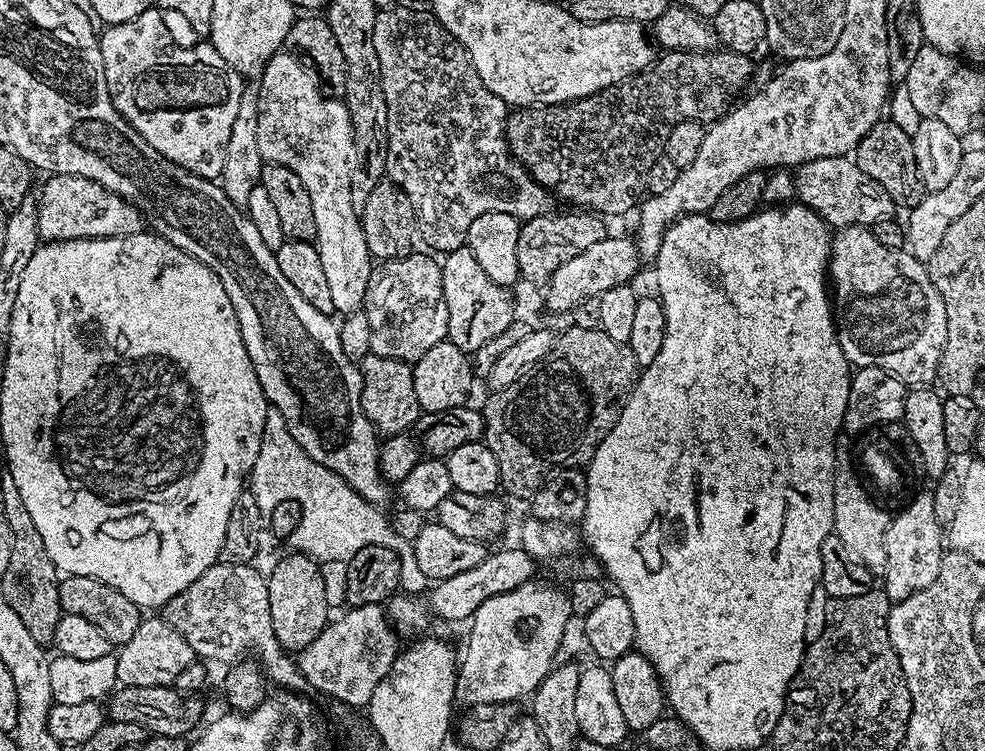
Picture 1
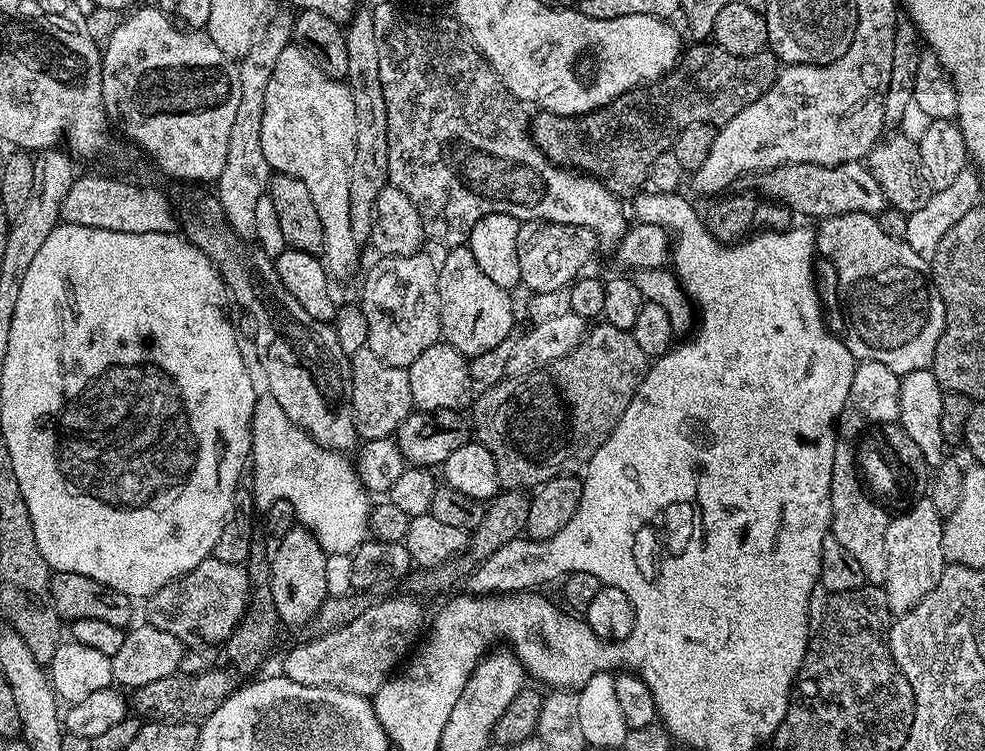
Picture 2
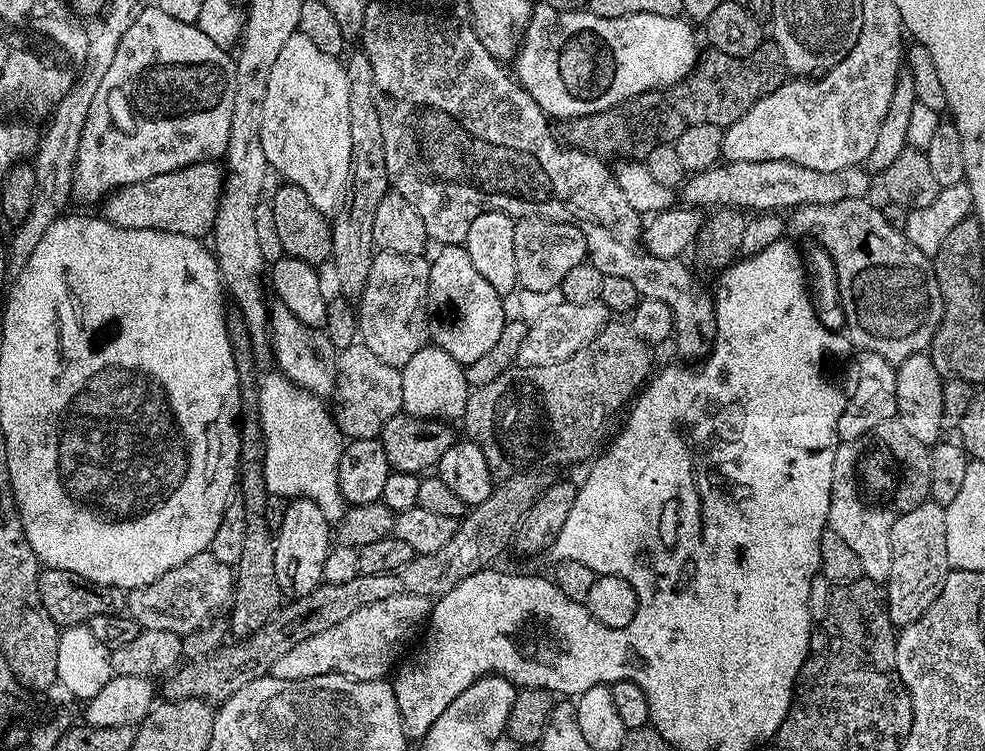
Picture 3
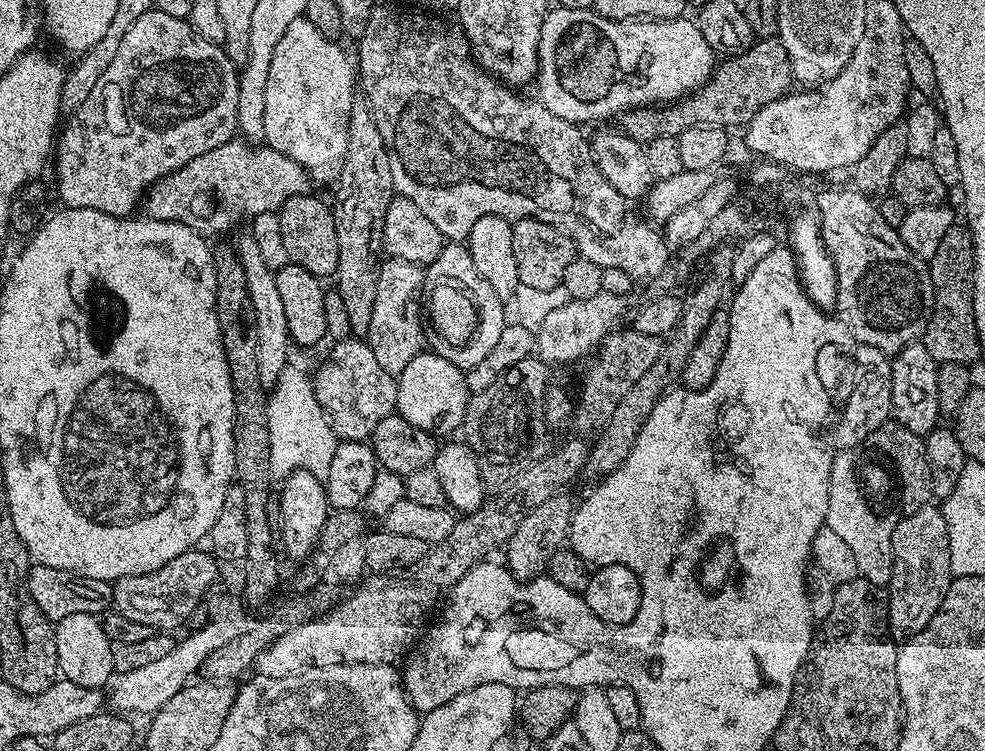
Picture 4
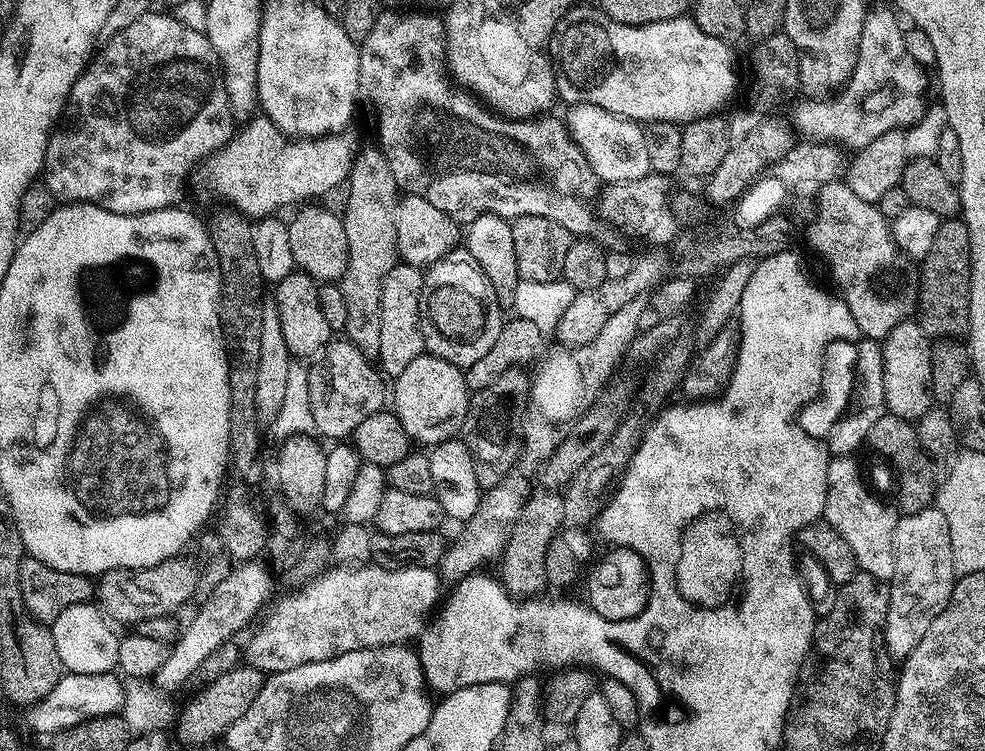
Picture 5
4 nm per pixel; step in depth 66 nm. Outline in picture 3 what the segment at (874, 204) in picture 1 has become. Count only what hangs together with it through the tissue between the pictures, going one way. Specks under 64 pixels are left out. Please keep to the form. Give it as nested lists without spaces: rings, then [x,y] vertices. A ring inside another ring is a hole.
[[[767,160],[766,162],[721,162],[715,168],[691,173],[683,185],[682,192],[688,195],[687,203],[697,209],[711,206],[727,206],[749,210],[753,213],[775,213],[782,208],[799,210],[804,205],[841,202],[843,199],[867,197],[869,173],[857,166],[846,170],[819,172],[806,166],[798,166],[789,160]]]

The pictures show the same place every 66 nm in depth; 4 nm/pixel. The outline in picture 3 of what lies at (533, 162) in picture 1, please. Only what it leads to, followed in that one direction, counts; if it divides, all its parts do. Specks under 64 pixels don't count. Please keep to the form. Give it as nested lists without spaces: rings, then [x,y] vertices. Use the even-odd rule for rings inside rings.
[[[771,42],[759,44],[749,56],[731,56],[715,50],[701,55],[692,73],[682,78],[676,84],[668,88],[655,88],[653,92],[643,92],[626,102],[622,102],[613,108],[607,108],[601,112],[595,112],[589,116],[575,117],[563,125],[563,139],[573,148],[581,148],[584,152],[590,152],[594,156],[608,158],[611,152],[625,152],[628,158],[647,158],[654,146],[663,144],[675,144],[676,139],[690,126],[699,124],[713,124],[725,129],[729,124],[738,122],[754,102],[766,98],[777,86],[783,84],[786,79],[784,59],[780,53],[780,47]]]

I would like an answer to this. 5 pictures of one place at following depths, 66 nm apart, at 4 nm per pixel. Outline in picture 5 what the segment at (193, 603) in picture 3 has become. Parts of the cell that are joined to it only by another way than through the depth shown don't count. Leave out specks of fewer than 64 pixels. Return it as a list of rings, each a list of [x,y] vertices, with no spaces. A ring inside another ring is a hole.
[[[179,554],[153,568],[119,568],[104,573],[99,577],[94,592],[105,617],[121,620],[129,626],[150,618],[175,617],[176,611],[191,601],[200,577],[201,565],[186,557]]]

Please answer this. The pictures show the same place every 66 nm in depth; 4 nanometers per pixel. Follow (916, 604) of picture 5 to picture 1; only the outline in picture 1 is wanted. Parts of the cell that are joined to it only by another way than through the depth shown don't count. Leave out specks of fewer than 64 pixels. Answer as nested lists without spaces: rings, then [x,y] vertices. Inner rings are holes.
[[[917,491],[888,521],[886,530],[886,570],[882,577],[882,591],[889,601],[905,600],[918,590],[926,590],[938,578],[938,566],[946,551],[946,536],[934,514],[934,496],[931,491]]]

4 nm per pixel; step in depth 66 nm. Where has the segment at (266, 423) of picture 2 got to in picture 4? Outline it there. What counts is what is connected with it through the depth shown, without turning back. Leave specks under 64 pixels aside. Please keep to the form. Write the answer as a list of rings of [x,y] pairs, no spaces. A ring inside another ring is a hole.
[[[289,364],[271,389],[267,406],[267,425],[270,431],[270,466],[273,477],[283,478],[298,469],[323,479],[330,470],[330,458],[338,438],[329,426],[324,411],[318,405],[315,383],[307,374]]]

